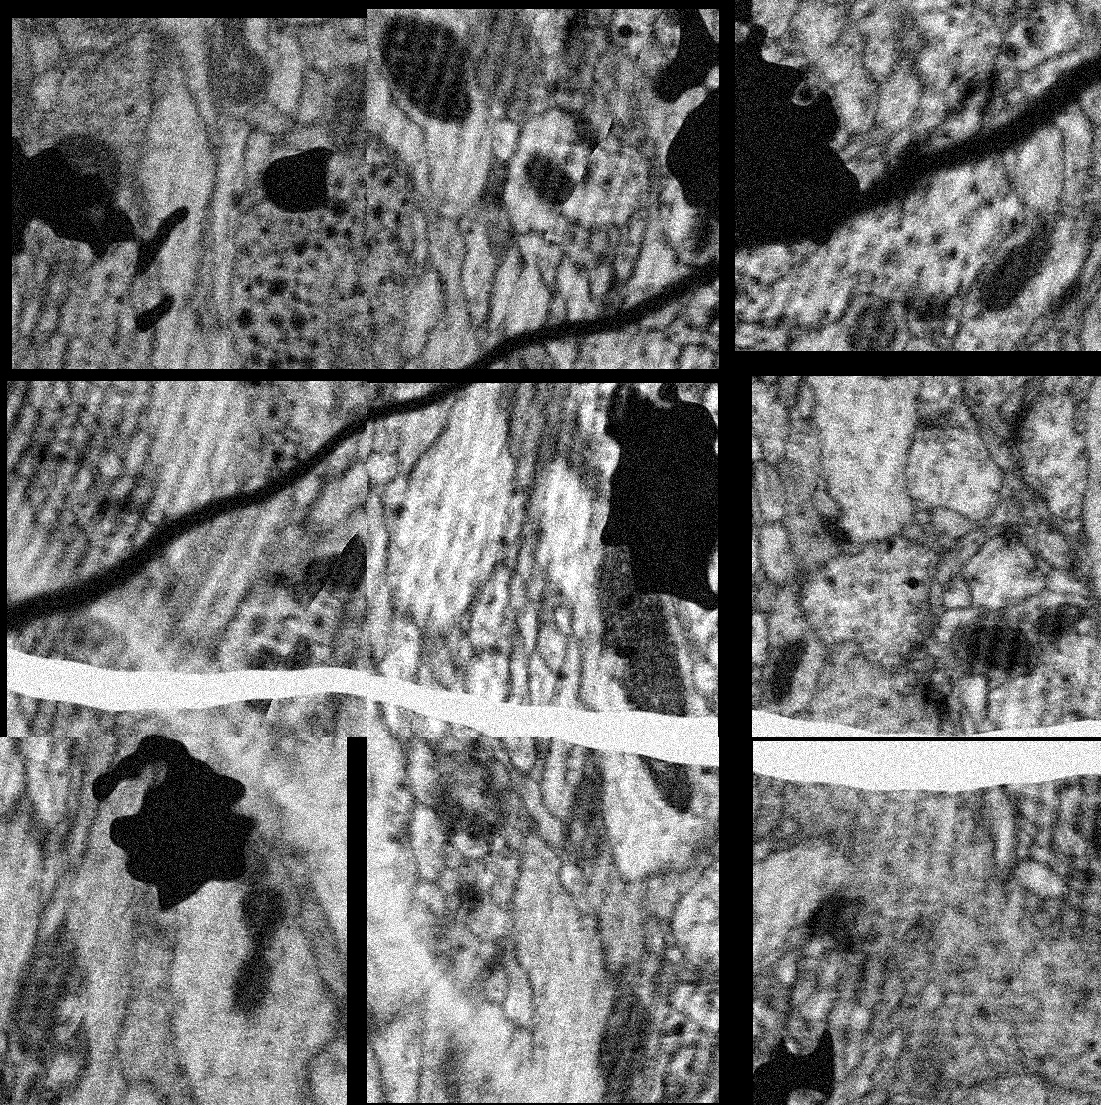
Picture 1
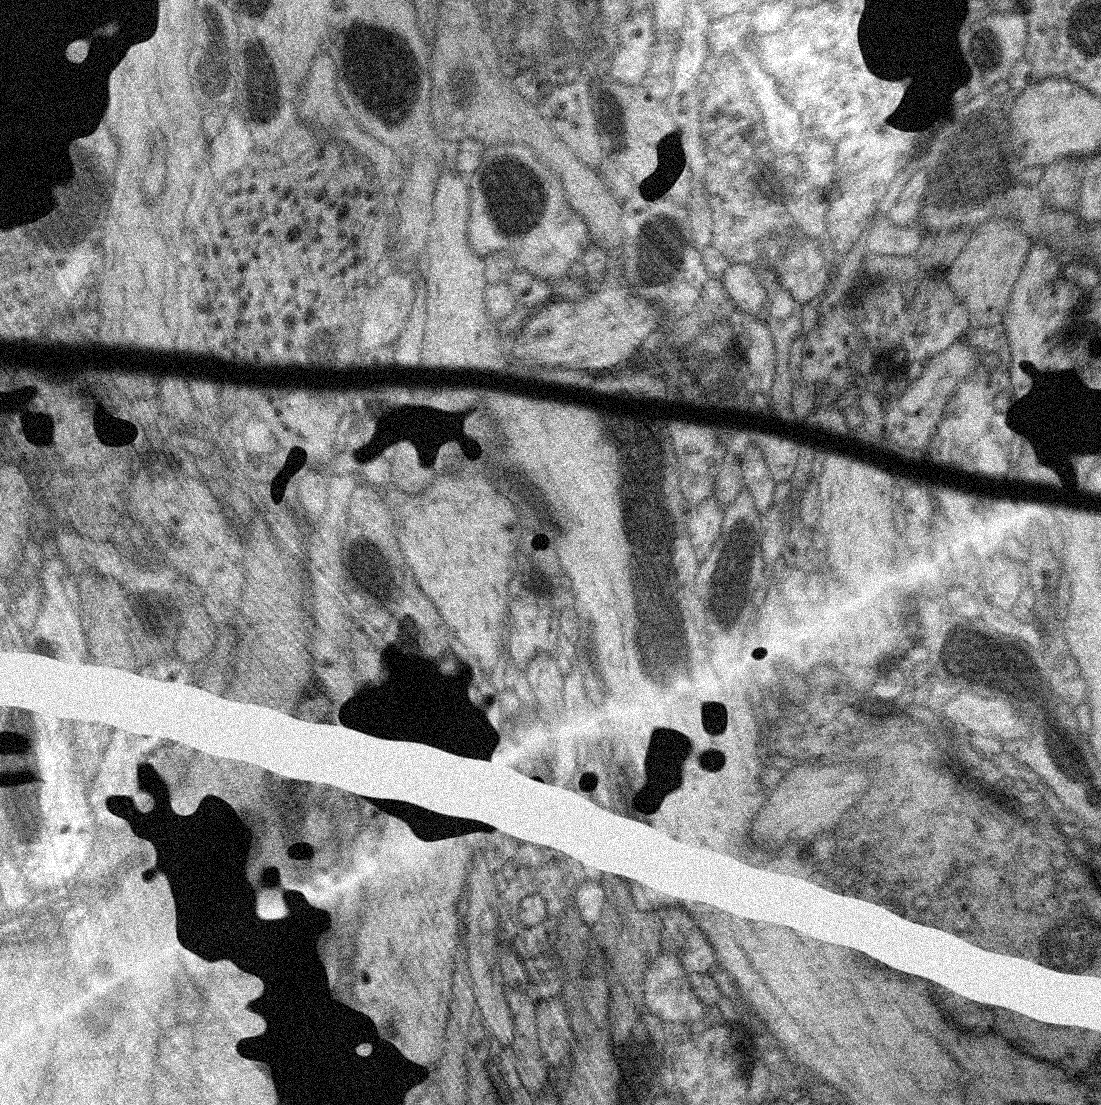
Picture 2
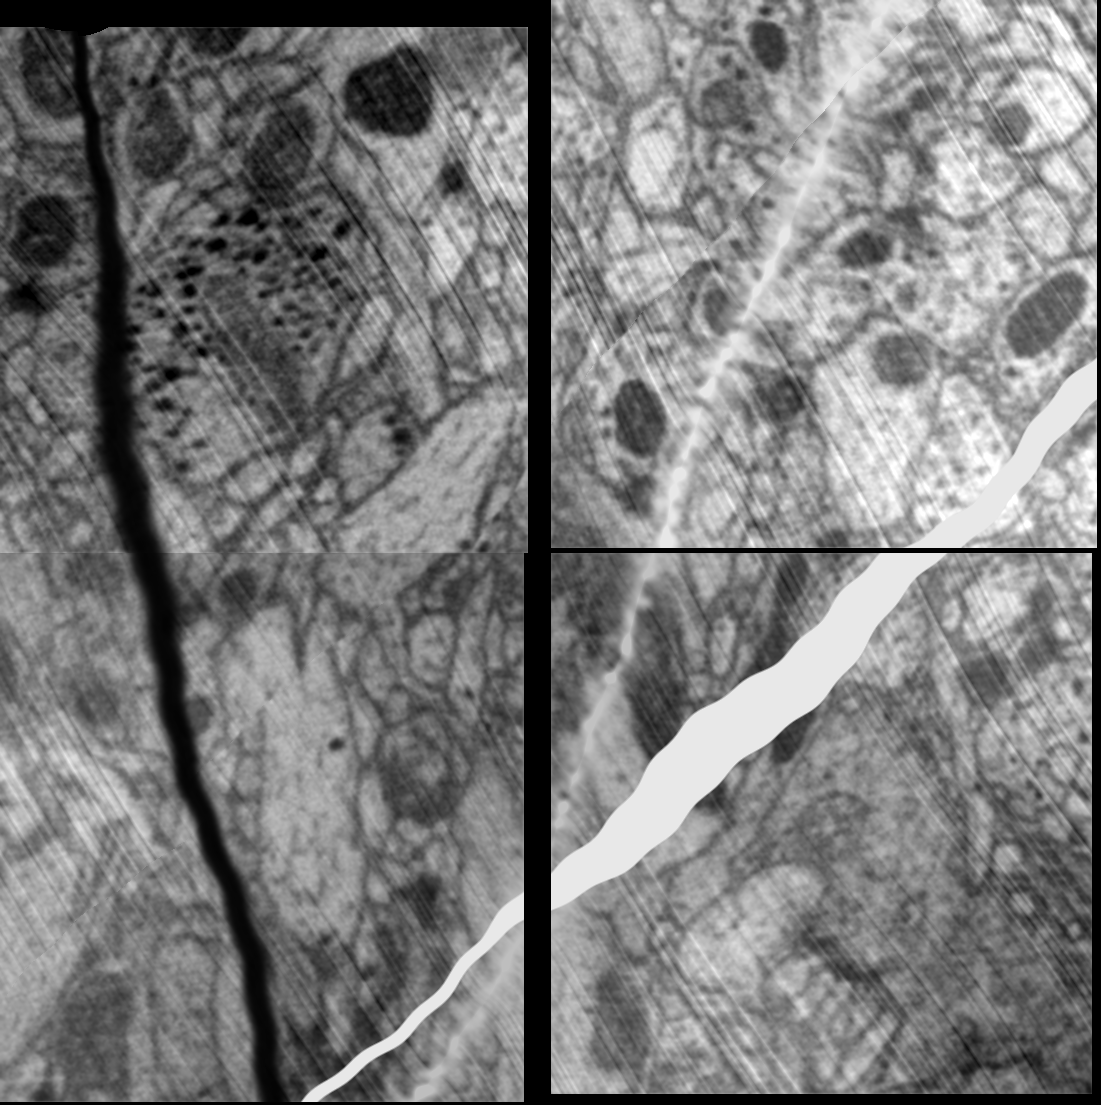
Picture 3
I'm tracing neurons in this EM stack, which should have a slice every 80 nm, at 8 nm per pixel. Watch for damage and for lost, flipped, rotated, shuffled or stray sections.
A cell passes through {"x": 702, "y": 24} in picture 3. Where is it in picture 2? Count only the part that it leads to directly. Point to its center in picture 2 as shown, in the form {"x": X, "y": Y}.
{"x": 727, "y": 31}

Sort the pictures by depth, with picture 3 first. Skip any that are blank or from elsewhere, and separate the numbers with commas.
3, 1, 2

